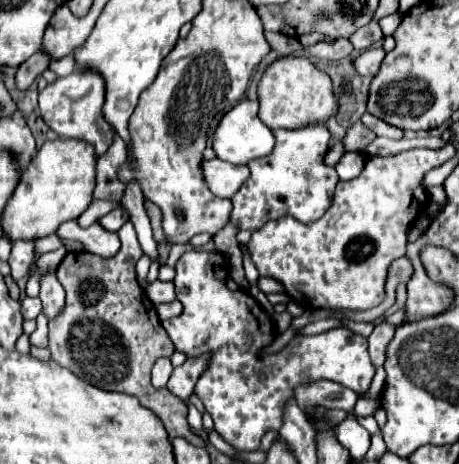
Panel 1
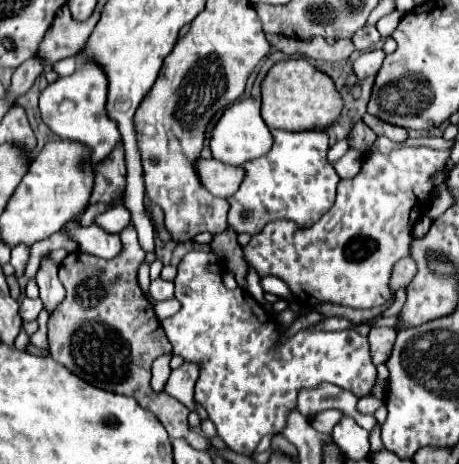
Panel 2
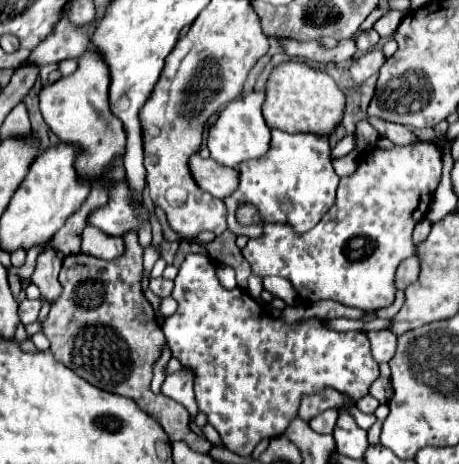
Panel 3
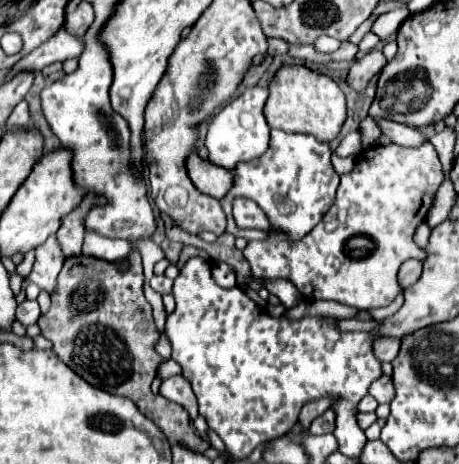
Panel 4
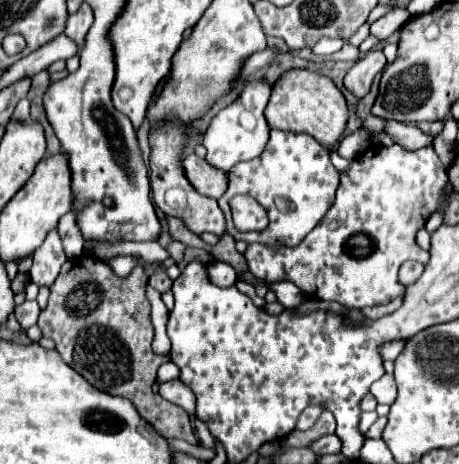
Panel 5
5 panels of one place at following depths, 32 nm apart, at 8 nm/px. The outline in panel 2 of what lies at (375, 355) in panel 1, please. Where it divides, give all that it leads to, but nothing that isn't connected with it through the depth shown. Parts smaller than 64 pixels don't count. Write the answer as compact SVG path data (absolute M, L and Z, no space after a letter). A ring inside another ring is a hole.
M380 326L380 328L372 328L368 334L370 340L370 354L372 354L372 362L374 366L380 366L388 360L388 352L392 348L392 340L396 338L396 330L388 328L388 326Z

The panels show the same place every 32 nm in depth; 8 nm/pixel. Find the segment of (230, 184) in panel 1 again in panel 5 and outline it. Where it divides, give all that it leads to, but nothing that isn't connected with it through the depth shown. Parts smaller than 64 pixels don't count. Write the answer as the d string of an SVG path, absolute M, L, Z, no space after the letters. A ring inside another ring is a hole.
M194 152L188 154L182 164L186 178L194 188L198 188L200 194L218 200L228 190L228 174L210 166L204 158L198 158Z

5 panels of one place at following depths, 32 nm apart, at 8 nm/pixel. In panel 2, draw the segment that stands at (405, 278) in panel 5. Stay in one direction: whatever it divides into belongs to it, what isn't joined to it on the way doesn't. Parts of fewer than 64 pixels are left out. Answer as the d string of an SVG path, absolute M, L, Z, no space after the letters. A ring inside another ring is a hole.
M402 258L398 260L398 264L394 264L394 270L392 270L392 278L390 278L390 290L392 294L400 288L400 286L408 286L410 280L414 278L416 274L416 264L412 258Z

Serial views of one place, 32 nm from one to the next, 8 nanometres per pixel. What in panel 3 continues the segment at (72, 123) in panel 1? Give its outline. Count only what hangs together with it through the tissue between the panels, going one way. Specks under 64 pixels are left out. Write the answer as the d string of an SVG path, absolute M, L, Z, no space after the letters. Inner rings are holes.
M88 48L82 54L78 70L74 74L44 86L40 92L40 112L44 116L44 122L62 142L78 144L82 148L82 154L76 160L76 168L80 176L88 178L92 184L102 178L104 168L114 160L114 156L124 154L126 144L122 124L120 120L116 120L116 116L112 116L108 108L108 84L110 76L106 64L96 52Z

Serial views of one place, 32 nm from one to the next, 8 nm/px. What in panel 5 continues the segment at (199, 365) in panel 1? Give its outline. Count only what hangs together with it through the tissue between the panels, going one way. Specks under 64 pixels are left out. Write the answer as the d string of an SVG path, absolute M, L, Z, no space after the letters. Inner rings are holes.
M168 380L160 384L160 396L164 396L168 402L182 406L192 418L196 418L196 396L190 392L190 388L180 380Z

